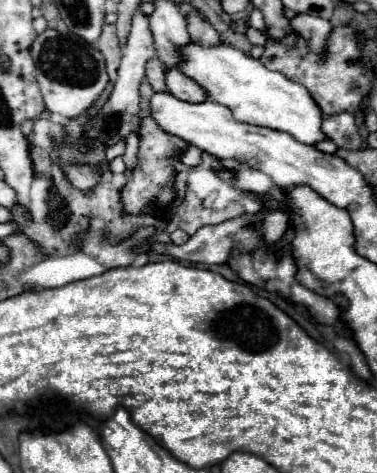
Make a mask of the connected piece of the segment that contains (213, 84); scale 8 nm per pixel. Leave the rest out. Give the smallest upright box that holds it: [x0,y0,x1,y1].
[178,42,326,144]

